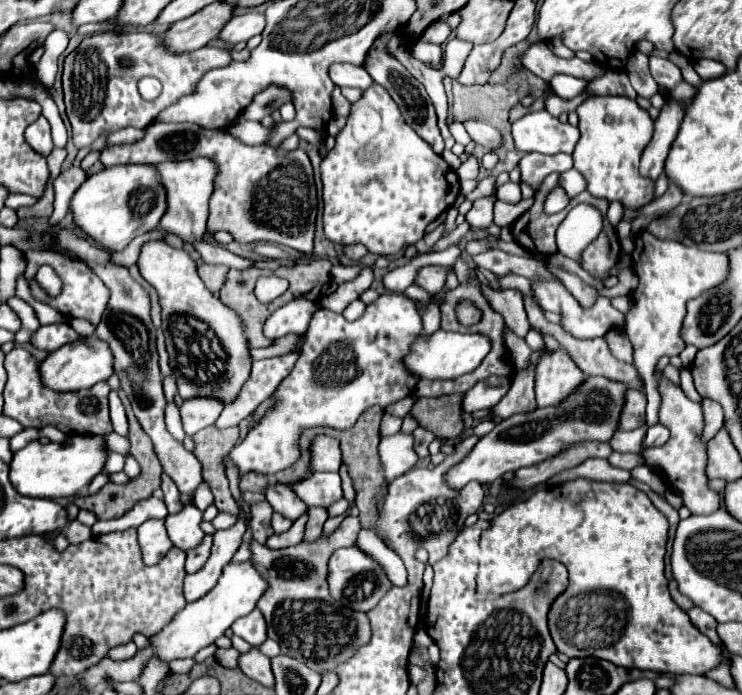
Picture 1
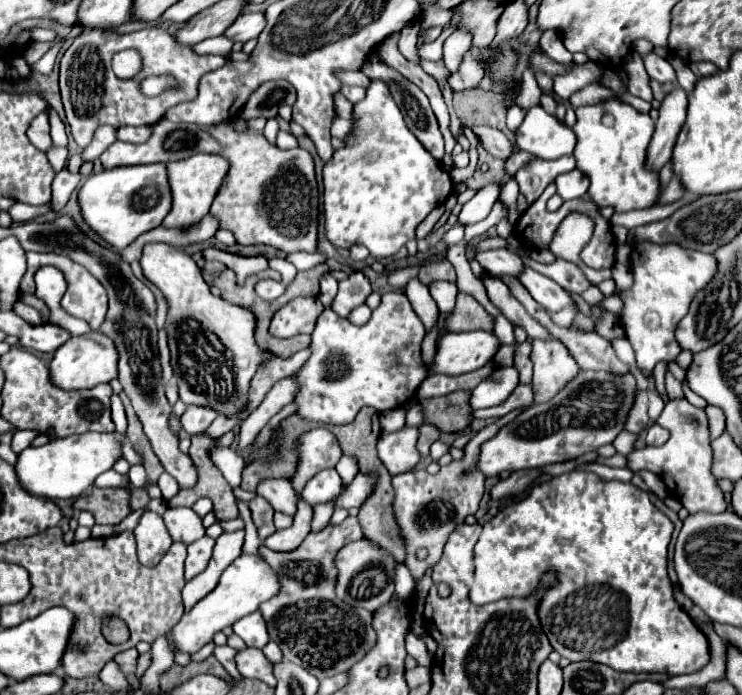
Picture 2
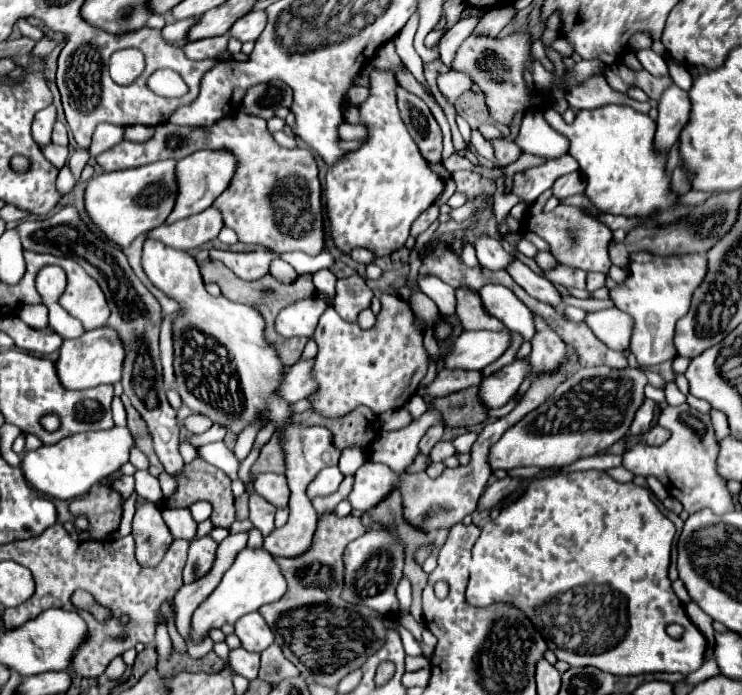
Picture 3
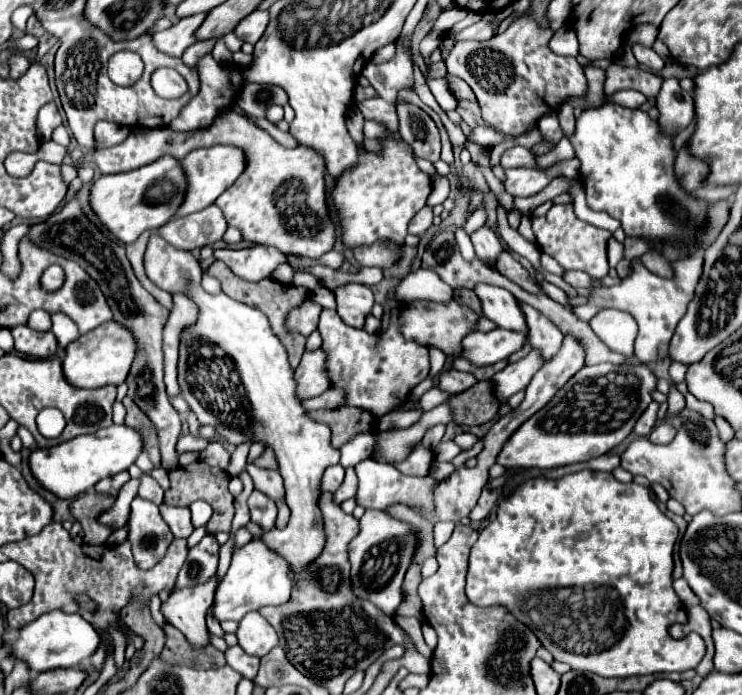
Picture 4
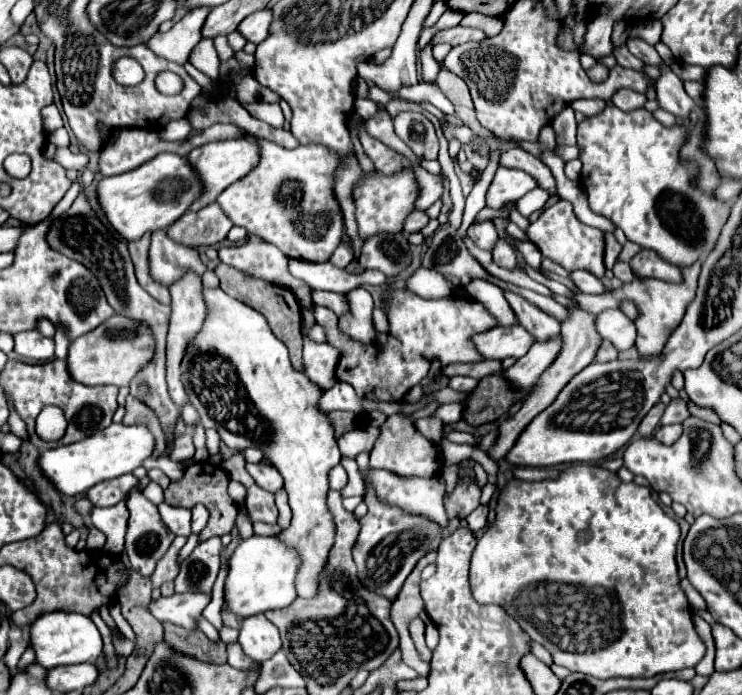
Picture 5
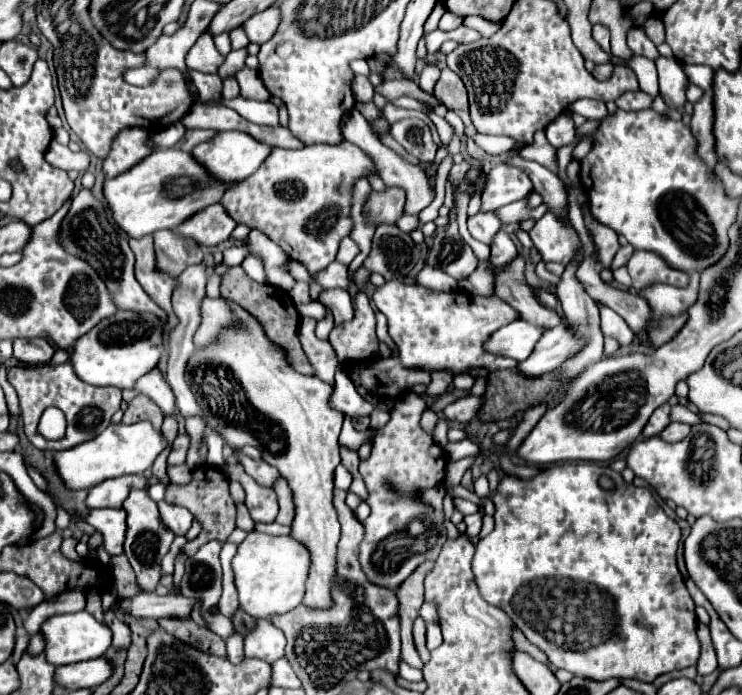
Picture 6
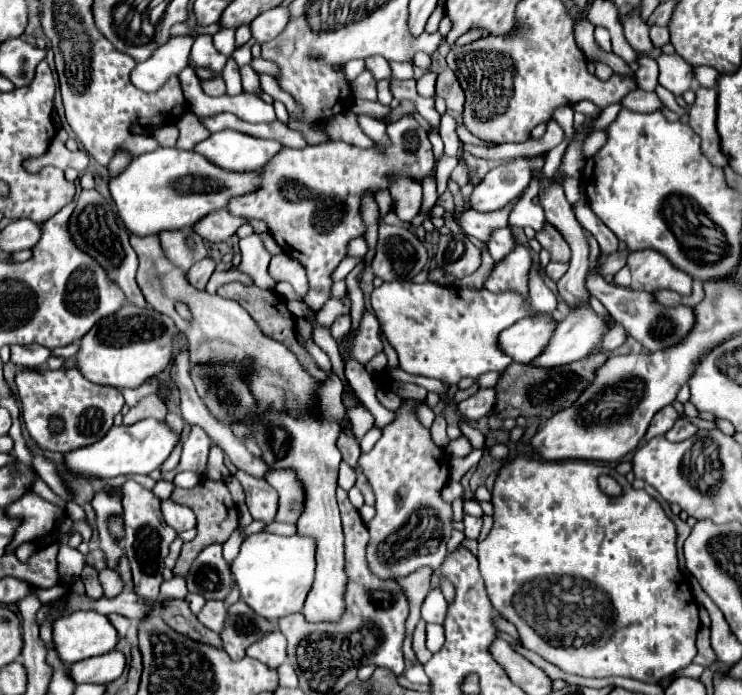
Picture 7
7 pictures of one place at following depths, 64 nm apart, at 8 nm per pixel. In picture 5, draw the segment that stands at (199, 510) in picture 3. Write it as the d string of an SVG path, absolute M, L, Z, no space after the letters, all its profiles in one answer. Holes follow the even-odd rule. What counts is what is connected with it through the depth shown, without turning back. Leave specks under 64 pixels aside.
M196 504L192 508L192 532L198 534L206 526L206 522L208 522L208 510L206 510L206 506Z

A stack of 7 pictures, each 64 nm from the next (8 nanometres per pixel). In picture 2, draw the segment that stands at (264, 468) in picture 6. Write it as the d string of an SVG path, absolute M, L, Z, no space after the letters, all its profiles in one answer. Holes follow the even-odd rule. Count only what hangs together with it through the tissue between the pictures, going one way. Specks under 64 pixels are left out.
M264 480L260 482L258 486L258 494L262 498L266 498L274 510L278 512L284 512L288 516L294 516L296 510L298 510L298 494L296 490L292 488L292 482L290 480Z

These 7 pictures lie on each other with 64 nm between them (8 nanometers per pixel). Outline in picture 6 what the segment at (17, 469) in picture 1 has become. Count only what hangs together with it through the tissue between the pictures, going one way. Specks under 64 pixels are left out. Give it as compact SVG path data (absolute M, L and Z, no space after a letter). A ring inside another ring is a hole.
M138 422L132 426L126 424L110 424L104 434L82 442L70 450L54 452L52 460L56 466L58 476L62 478L68 490L88 490L96 484L118 478L124 474L142 474L146 468L152 466L154 458L166 448L166 438L162 432L156 432L150 422Z

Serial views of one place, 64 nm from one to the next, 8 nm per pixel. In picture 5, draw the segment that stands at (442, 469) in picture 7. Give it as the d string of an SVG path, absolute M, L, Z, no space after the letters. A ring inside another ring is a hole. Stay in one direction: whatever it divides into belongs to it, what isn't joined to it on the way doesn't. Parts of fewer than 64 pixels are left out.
M394 414L380 426L380 436L370 452L370 466L386 468L400 476L434 476L440 468L438 446L428 442L404 414ZM368 490L368 496L364 498L364 502L368 506L368 514L360 518L362 530L352 548L352 556L358 568L358 580L360 580L360 586L364 586L368 592L374 592L374 586L376 586L376 594L394 602L398 598L398 592L406 576L412 572L416 562L426 552L438 548L440 526L436 526L434 522L428 522L426 518L402 512L396 506L378 502L372 490Z

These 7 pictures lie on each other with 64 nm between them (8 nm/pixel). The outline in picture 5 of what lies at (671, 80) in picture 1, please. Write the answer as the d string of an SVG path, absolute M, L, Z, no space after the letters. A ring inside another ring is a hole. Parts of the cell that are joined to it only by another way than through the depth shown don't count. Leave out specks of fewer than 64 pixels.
M634 38L634 40L628 40L626 42L626 46L628 46L628 50L636 56L636 58L640 58L642 62L646 62L646 64L650 64L650 66L660 66L660 56L658 56L658 52L654 50L654 46L650 46L650 44L646 44L644 40L640 40L640 38Z

